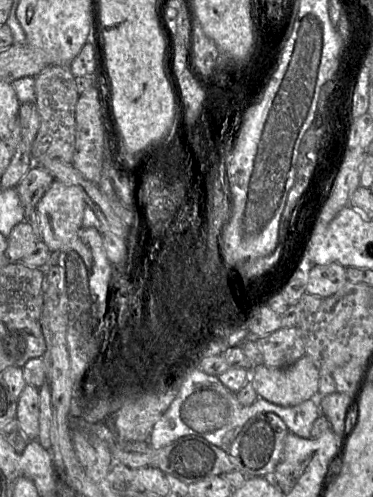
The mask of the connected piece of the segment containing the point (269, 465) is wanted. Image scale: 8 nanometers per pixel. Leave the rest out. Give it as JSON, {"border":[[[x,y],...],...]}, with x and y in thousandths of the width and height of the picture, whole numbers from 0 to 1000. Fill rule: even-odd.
{"border":[[[729,829],[697,831],[673,841],[651,857],[611,911],[627,922],[638,944],[662,960],[713,960],[729,964],[729,954],[759,918],[772,861],[761,847]]]}

